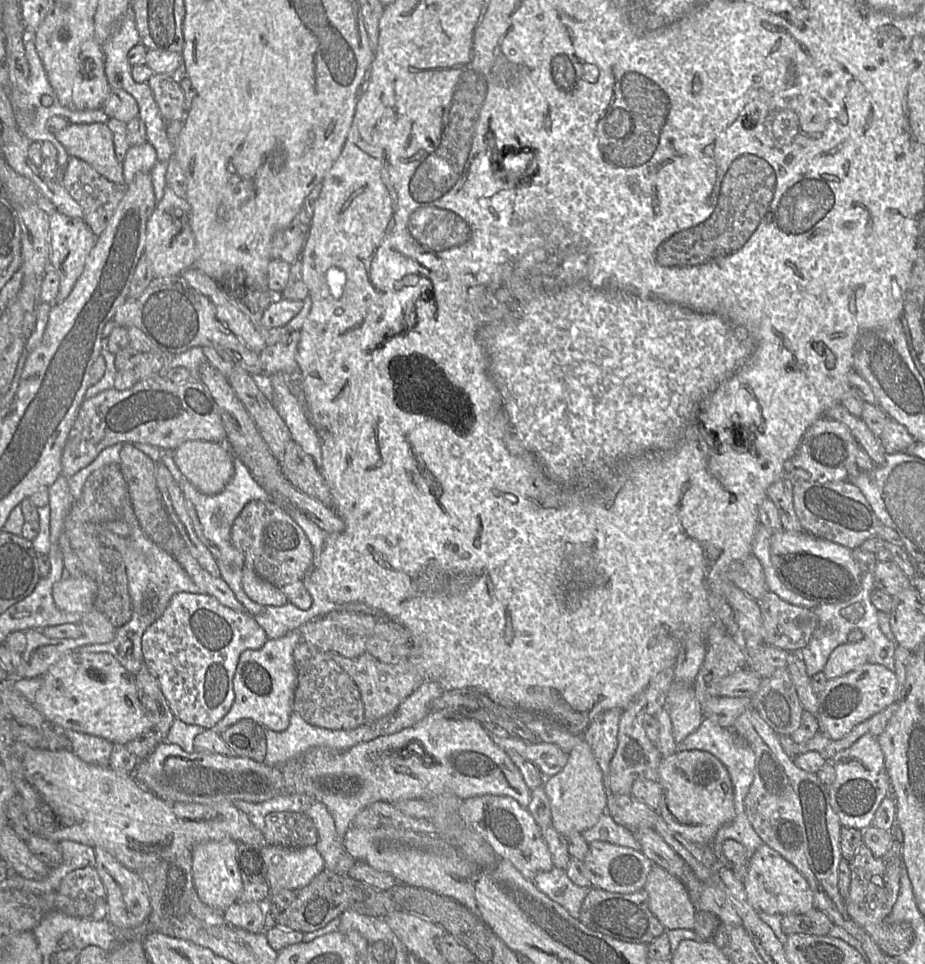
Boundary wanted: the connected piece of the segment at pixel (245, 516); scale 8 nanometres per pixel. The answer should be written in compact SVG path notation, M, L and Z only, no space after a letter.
M273 500L248 503L232 525L231 542L243 554L245 565L280 589L289 603L301 610L311 607L312 596L303 581L313 563L313 548L305 532L282 506Z

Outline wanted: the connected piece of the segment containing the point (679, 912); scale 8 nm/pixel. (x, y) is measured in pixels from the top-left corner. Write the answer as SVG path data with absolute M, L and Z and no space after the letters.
M652 866L643 890L648 894L650 911L666 930L693 930L696 908L679 879Z

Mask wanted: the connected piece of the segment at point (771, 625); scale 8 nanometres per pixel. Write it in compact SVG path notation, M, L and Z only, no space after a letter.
M768 591L757 601L762 615L763 642L787 652L806 647L818 626L811 609L791 605Z

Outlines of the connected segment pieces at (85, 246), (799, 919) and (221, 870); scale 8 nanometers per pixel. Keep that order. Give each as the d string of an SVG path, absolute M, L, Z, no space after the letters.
M58 211L50 214L50 268L59 276L59 291L55 303L63 302L71 293L75 283L80 278L86 260L91 253L97 237L91 231L83 218L69 217Z
M815 907L804 914L784 914L781 919L781 929L785 936L791 934L825 936L832 926L830 918Z
M224 839L196 845L192 850L192 878L200 901L213 910L224 913L231 904L238 901L243 889L237 864L237 842Z

